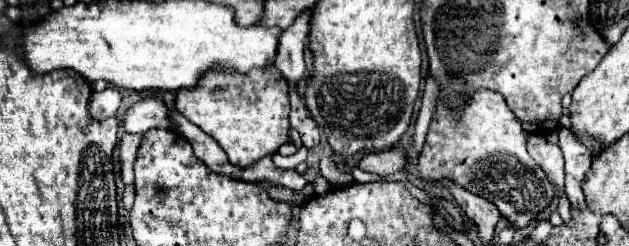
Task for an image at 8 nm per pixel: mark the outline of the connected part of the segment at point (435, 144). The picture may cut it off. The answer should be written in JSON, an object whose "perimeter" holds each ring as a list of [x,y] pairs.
{"perimeter":[[[475,90],[459,120],[453,120],[445,102],[439,104],[415,170],[431,180],[451,178],[455,184],[493,202],[513,228],[527,228],[553,202],[553,184],[529,156],[527,138],[529,132],[523,130],[501,94]]]}

